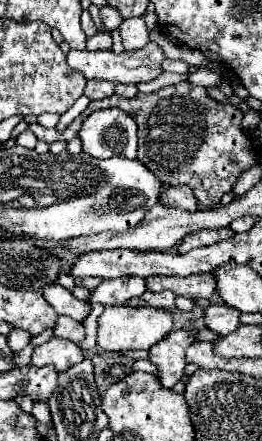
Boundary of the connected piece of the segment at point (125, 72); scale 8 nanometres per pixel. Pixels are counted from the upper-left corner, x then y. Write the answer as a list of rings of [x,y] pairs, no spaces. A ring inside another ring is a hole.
[[[148,43],[146,47],[134,51],[134,53],[120,53],[114,55],[112,51],[70,51],[66,55],[66,61],[72,69],[80,71],[86,79],[98,77],[98,79],[108,79],[108,81],[118,81],[118,83],[140,83],[140,81],[152,81],[162,73],[162,61],[164,61],[164,51],[158,49],[156,43]]]

